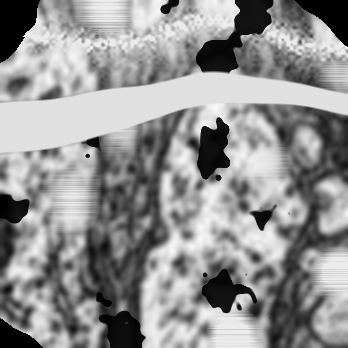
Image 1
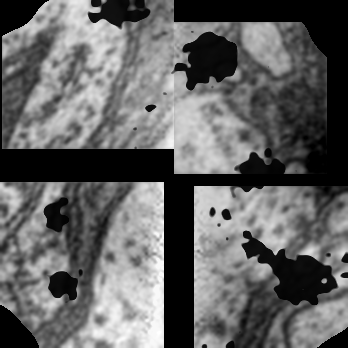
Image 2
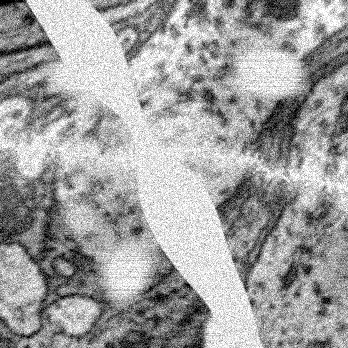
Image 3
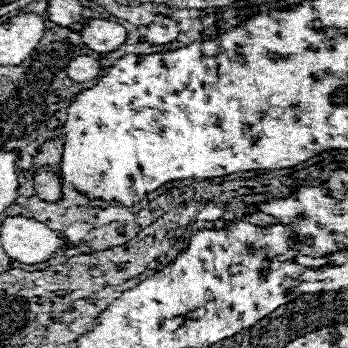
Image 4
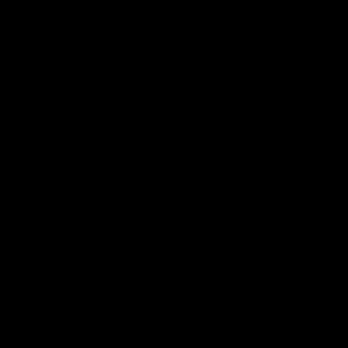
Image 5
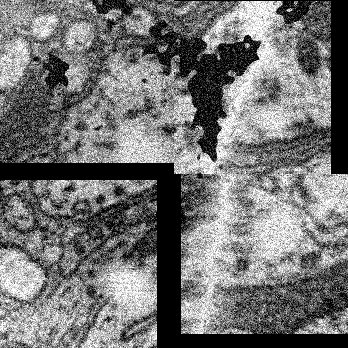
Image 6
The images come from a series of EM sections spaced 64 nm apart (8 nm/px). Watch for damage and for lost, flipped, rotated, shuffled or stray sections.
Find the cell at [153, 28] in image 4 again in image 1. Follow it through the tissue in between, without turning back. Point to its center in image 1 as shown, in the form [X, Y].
[310, 260]

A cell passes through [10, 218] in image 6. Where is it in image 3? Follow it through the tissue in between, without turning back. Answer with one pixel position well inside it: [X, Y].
[66, 270]

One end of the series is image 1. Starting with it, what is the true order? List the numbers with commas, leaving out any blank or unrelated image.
1, 3, 2, 4, 6

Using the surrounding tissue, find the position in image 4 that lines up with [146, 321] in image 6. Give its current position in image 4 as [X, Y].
[175, 317]

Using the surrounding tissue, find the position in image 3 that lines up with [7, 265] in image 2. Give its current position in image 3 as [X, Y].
[346, 136]

